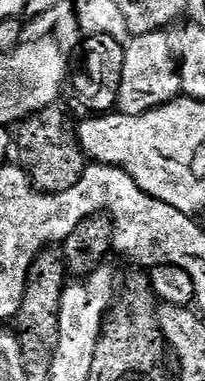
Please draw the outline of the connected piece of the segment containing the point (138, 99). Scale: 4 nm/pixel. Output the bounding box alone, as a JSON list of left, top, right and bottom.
[117,31,182,115]

